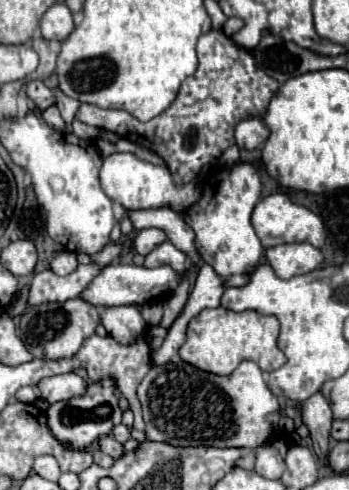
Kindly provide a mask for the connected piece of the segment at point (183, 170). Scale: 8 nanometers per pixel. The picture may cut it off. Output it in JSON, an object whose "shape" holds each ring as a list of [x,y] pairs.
{"shape":[[[208,31],[198,39],[198,69],[192,77],[184,79],[174,103],[158,117],[142,123],[122,109],[100,109],[96,105],[82,103],[76,111],[76,119],[112,131],[132,143],[148,147],[164,159],[174,185],[190,183],[204,163],[220,157],[224,149],[234,145],[234,127],[248,115],[264,115],[270,99],[276,95],[280,83],[270,79],[256,67],[254,55],[240,49],[222,31]]]}

